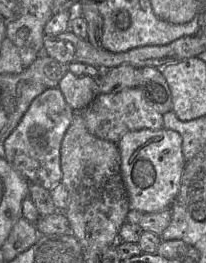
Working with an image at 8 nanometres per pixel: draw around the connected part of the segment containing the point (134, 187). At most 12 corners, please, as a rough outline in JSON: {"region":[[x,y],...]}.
{"region":[[165,127],[117,145],[131,209],[170,208],[186,164]]}

